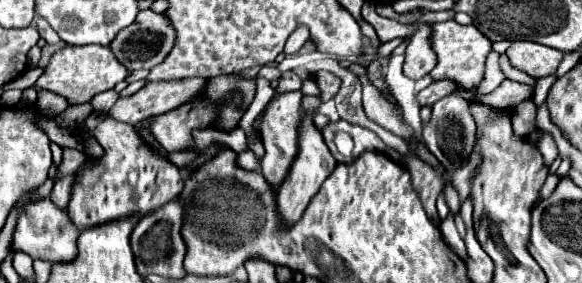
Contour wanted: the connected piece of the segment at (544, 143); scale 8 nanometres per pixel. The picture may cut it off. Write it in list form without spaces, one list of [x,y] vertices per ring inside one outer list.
[[[540,132],[538,150],[540,150],[540,154],[542,154],[542,158],[544,158],[544,164],[546,164],[546,166],[548,166],[548,164],[552,164],[552,160],[556,160],[556,158],[558,158],[558,150],[556,150],[556,144],[554,144],[554,140],[550,138],[550,134]]]

